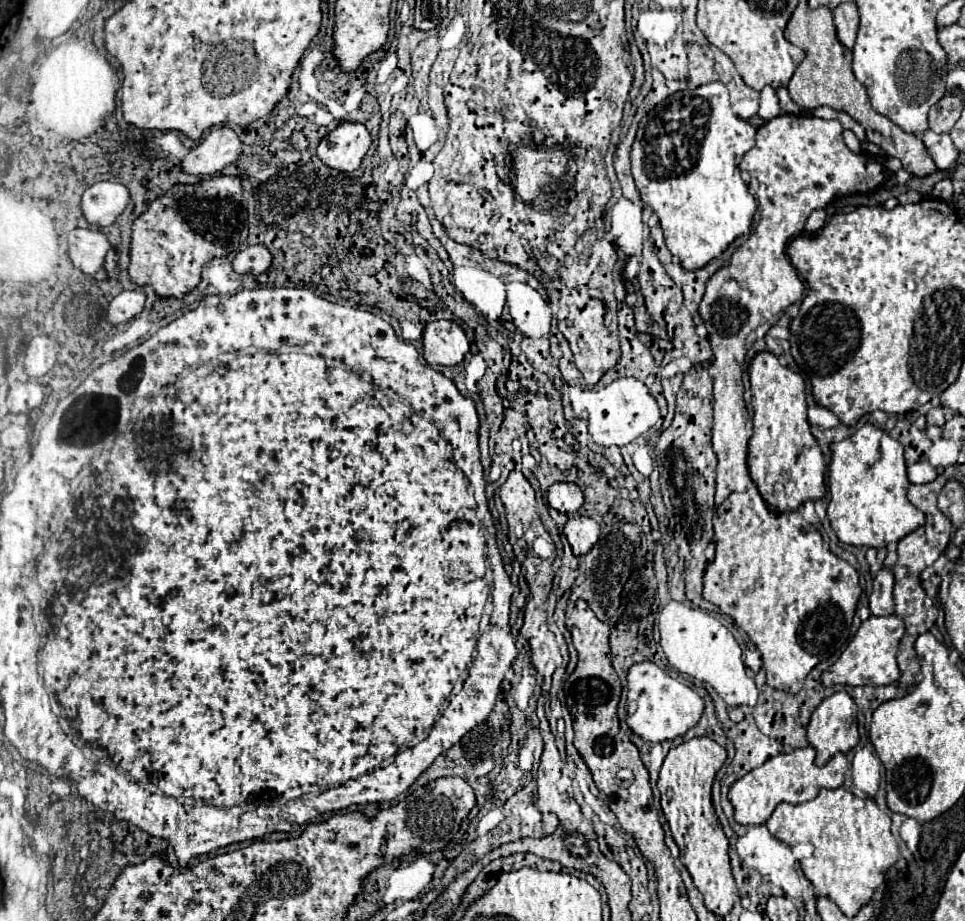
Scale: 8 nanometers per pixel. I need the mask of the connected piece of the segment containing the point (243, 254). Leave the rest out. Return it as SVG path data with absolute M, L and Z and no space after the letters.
M247 246L233 260L237 274L261 274L271 266L271 252L265 246Z

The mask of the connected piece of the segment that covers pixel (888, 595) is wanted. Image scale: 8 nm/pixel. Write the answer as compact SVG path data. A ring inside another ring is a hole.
M879 570L873 580L873 592L869 596L869 610L873 616L891 616L895 610L893 604L893 572Z

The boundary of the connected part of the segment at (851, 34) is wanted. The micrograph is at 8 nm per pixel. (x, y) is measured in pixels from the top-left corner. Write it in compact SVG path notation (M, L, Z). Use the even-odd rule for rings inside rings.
M843 2L835 8L835 28L837 28L837 38L845 48L853 48L857 30L859 30L859 12L857 6L851 2Z

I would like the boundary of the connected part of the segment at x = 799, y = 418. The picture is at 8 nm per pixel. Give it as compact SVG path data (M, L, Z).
M761 352L749 366L753 436L749 438L747 466L761 498L775 514L797 510L807 500L825 496L825 460L807 422L805 382L797 372L781 366L779 360Z

